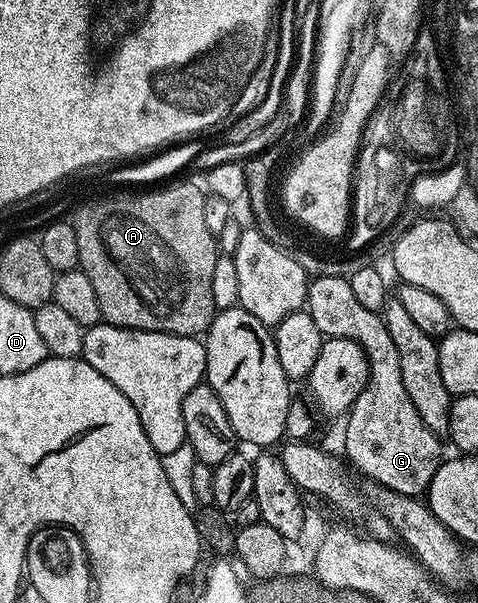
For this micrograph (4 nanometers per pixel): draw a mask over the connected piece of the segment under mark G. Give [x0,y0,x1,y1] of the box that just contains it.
[305,275,445,496]

